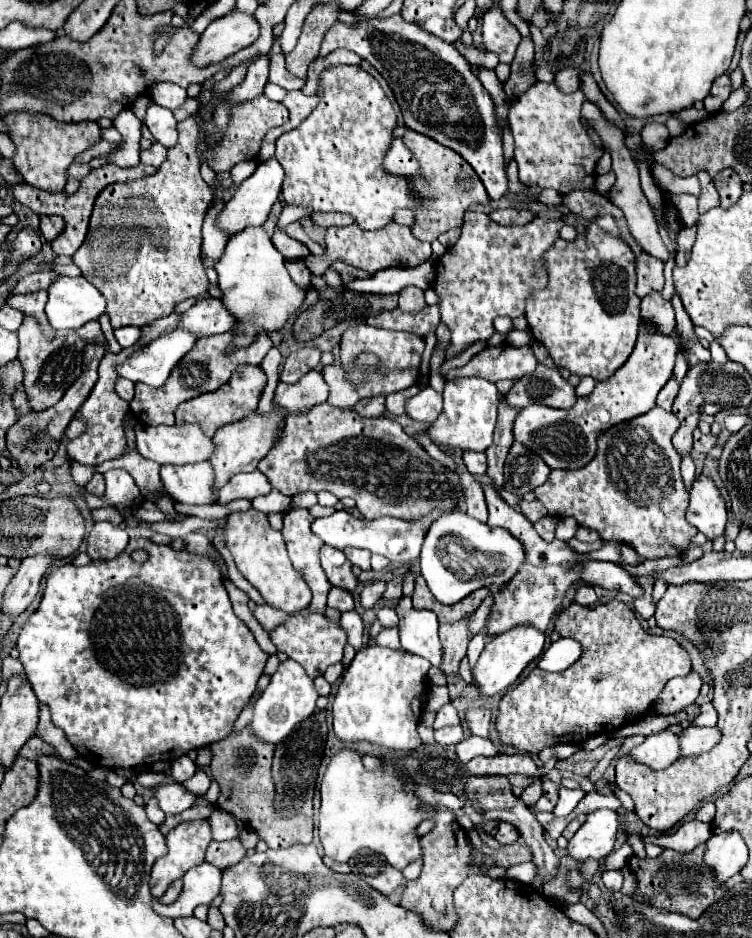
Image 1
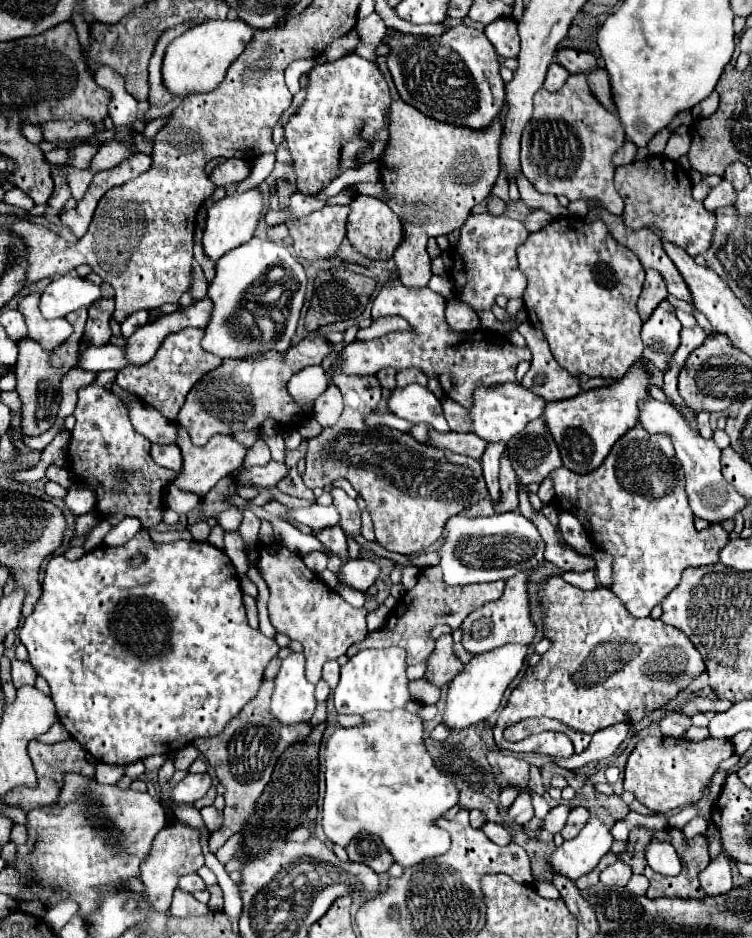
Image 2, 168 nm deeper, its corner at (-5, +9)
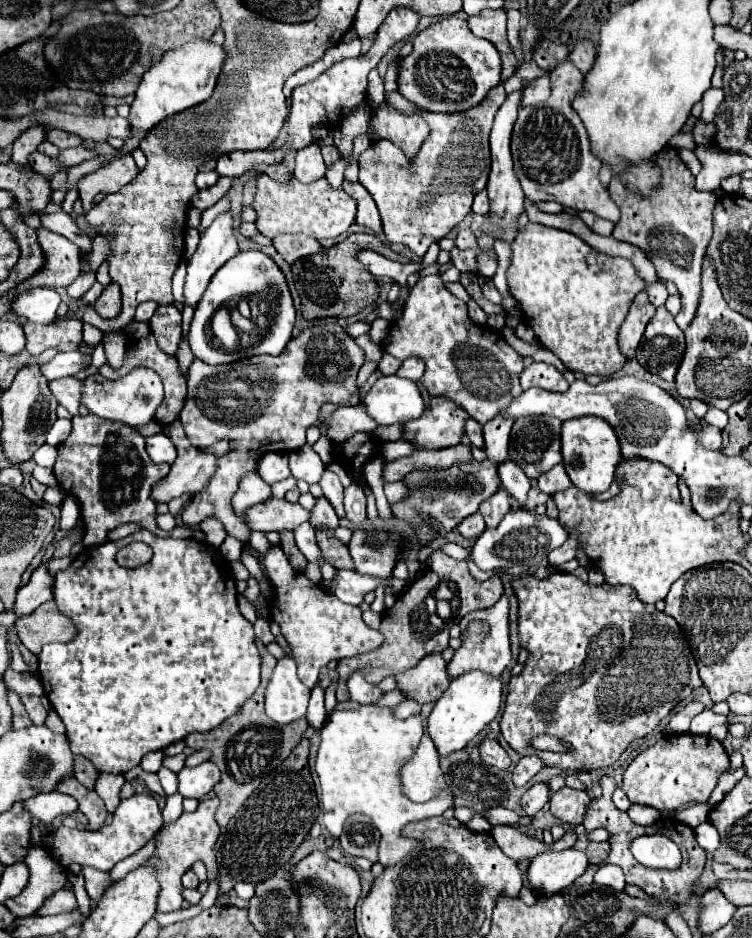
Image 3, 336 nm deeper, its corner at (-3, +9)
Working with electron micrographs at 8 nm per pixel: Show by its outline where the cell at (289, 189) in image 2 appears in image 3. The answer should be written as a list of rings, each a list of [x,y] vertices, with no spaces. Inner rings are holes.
[[[261,173],[257,179],[257,197],[253,209],[259,215],[255,225],[265,237],[273,239],[283,233],[301,233],[315,239],[333,239],[341,235],[343,229],[349,229],[353,225],[357,203],[343,189],[333,189],[327,179],[305,185],[299,179],[291,177],[289,183],[279,183],[269,175]]]

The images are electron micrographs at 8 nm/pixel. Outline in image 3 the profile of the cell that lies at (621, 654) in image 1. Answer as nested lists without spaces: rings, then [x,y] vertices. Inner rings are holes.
[[[551,573],[551,577],[543,581],[531,575],[517,577],[513,589],[519,597],[519,639],[521,645],[529,649],[529,657],[523,673],[511,677],[499,725],[503,739],[519,755],[537,755],[545,765],[557,761],[553,767],[559,769],[591,771],[609,767],[633,739],[651,733],[679,701],[687,699],[693,689],[703,685],[693,653],[677,621],[663,611],[657,611],[655,605],[641,603],[631,587],[613,587],[607,583],[591,585],[571,573]],[[541,733],[563,739],[573,747],[573,753],[533,749],[529,739]]]

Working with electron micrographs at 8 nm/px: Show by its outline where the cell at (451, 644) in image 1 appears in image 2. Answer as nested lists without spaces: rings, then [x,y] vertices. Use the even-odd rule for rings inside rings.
[[[441,635],[437,639],[437,645],[433,649],[433,653],[425,659],[425,675],[423,679],[443,687],[447,685],[453,677],[457,677],[457,673],[461,673],[463,663],[453,655],[453,637],[451,635]]]

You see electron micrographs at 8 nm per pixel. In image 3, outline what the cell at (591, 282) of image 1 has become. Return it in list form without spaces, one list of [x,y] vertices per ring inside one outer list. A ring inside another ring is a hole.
[[[529,223],[513,241],[513,259],[507,269],[507,283],[539,343],[553,351],[569,371],[611,377],[623,369],[627,359],[623,357],[617,341],[619,327],[623,325],[635,295],[645,287],[645,281],[637,275],[631,261],[603,255],[573,233]]]

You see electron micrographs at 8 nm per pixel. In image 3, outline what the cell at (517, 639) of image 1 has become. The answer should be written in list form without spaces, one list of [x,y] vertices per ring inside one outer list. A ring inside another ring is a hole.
[[[481,669],[463,673],[449,683],[441,699],[435,703],[427,721],[429,737],[433,739],[439,755],[445,757],[453,751],[463,749],[489,721],[495,719],[501,707],[501,691],[503,691],[501,677],[491,677]]]

